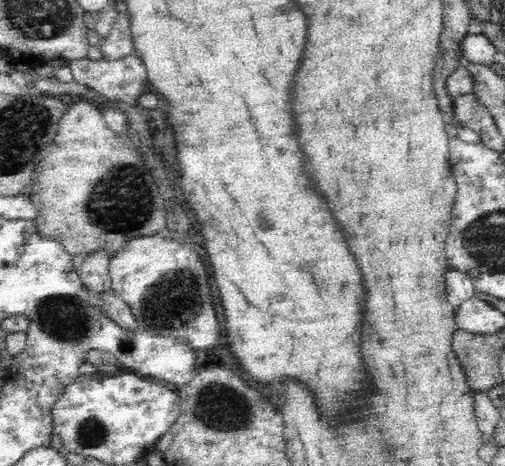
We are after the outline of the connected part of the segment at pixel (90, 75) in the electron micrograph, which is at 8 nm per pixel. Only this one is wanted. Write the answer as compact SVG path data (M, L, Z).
M136 50L129 55L113 59L101 58L94 60L89 57L70 59L70 68L77 83L101 93L102 97L107 97L112 101L136 103L140 102L143 94L148 92L147 68L143 64L143 54L139 54Z

